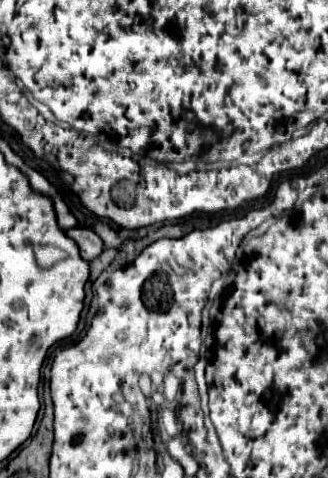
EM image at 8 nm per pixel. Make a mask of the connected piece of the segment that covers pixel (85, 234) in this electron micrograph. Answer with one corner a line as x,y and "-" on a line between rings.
73,227
67,231
67,237
71,237
77,243
85,261
93,261
103,251
103,241
99,239
99,235
95,231
91,231
87,227

